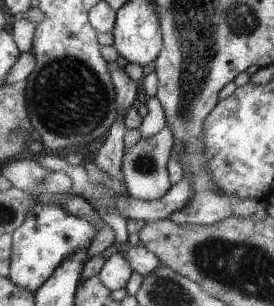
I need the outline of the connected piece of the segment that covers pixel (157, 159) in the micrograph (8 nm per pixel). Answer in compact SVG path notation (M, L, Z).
M165 125L153 137L141 138L136 145L124 149L121 178L127 185L128 195L139 201L155 201L172 187L169 179L168 161L173 150L173 130Z

